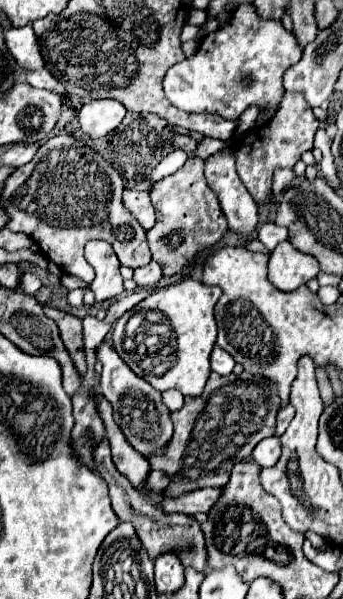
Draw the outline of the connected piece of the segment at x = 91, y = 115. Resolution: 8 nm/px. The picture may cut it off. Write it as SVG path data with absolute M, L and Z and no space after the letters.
M93 100L79 110L79 124L91 138L101 138L121 124L125 112L117 100Z

